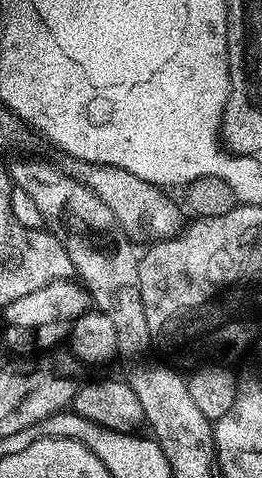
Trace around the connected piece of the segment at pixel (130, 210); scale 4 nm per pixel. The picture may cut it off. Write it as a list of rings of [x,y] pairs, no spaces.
[[[73,161],[71,172],[76,181],[82,181],[96,197],[107,203],[107,207],[111,207],[121,228],[130,234],[136,235],[142,229],[150,233],[150,238],[164,239],[178,232],[177,205],[171,198],[164,197],[161,194],[164,192],[158,186],[140,181],[131,171],[110,165],[89,165],[86,161]]]

